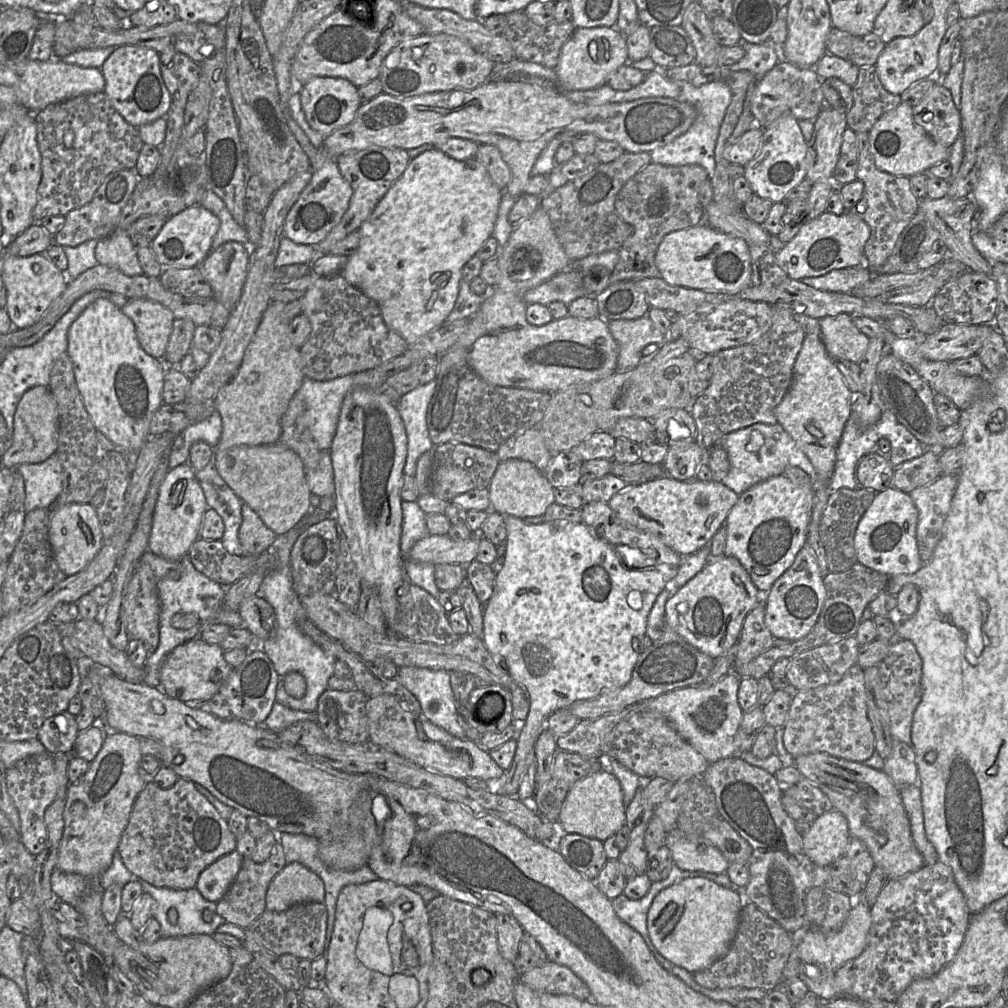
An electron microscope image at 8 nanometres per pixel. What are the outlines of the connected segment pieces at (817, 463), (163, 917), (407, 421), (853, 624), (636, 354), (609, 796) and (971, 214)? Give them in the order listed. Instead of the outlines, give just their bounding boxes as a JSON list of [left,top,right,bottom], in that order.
[[774,334,852,524],[141,881,226,937],[396,379,436,477],[732,563,890,680],[609,315,665,373],[559,769,626,842],[918,196,992,275]]

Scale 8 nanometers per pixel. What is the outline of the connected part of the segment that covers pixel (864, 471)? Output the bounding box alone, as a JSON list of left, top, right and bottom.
[855,453,895,492]

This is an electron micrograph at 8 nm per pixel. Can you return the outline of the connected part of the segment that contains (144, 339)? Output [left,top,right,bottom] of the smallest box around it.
[121,298,175,360]

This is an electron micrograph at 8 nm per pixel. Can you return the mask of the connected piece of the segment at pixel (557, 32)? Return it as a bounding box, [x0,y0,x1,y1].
[502,10,575,69]

